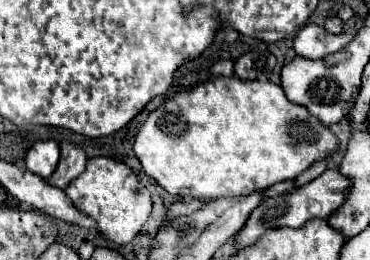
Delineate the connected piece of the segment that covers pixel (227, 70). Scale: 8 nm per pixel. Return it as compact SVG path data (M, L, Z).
M232 59L218 61L211 66L210 72L212 76L232 76L234 75L234 61Z

